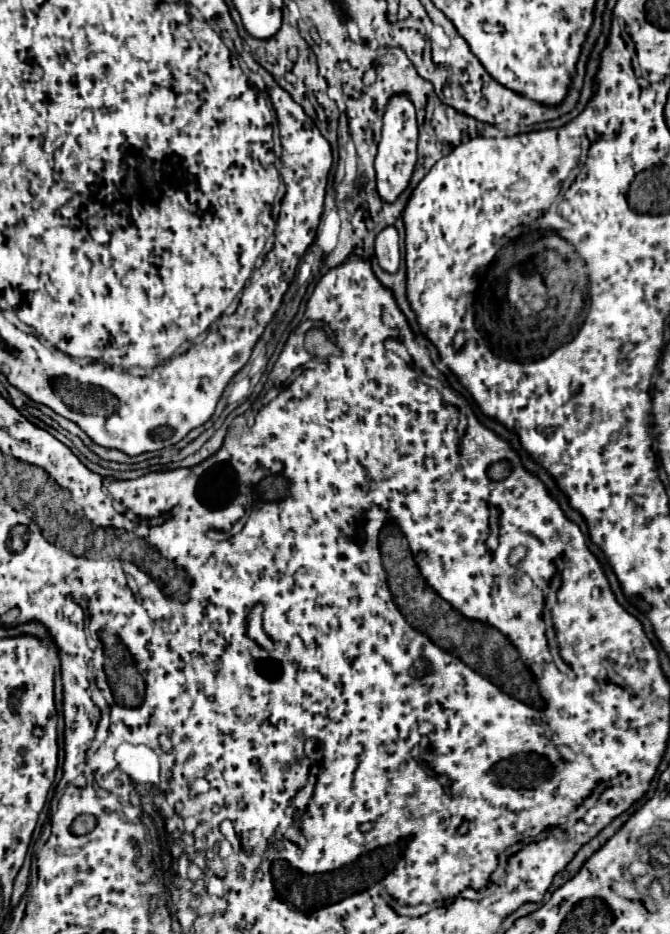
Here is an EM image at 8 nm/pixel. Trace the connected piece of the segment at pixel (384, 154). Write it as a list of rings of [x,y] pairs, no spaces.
[[[396,93],[386,103],[382,141],[378,145],[378,155],[376,155],[378,193],[384,201],[396,201],[396,197],[408,187],[416,165],[416,141],[418,141],[418,125],[416,125],[414,103],[404,93]]]

